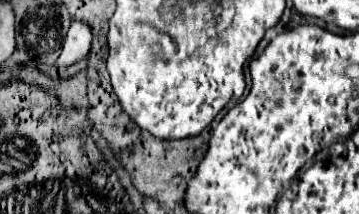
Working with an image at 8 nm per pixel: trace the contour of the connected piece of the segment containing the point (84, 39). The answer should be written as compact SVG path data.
M83 22L71 24L65 42L63 42L63 52L57 60L59 68L69 68L71 64L79 62L81 58L87 56L87 50L91 46L91 30L87 30L87 26L83 26Z

